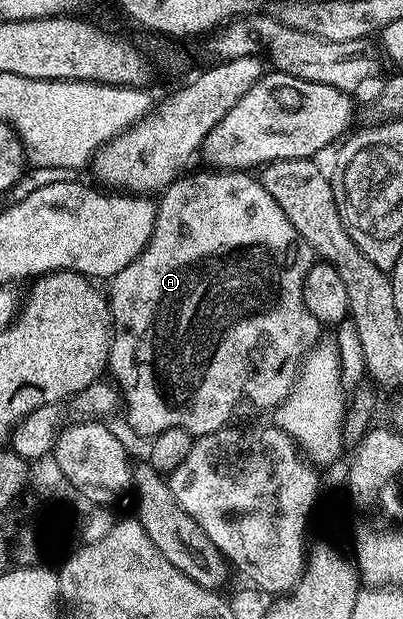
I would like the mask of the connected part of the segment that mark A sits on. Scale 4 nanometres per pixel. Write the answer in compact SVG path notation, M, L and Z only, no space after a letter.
M244 170L208 171L212 172L196 172L193 176L181 174L163 189L159 197L161 200L156 204L156 221L148 245L142 250L142 254L138 254L138 258L134 258L134 262L130 262L130 266L123 268L110 280L112 348L108 352L108 368L110 374L112 372L116 378L114 382L122 395L123 405L125 402L128 406L129 426L145 438L157 436L162 434L162 430L171 428L186 430L193 438L205 436L225 427L231 421L228 419L239 410L240 404L253 404L256 408L275 410L290 394L305 356L321 339L322 325L306 306L304 297L304 283L314 263L314 253L306 238L302 238L302 234L294 230L294 222L290 222L282 206L278 206L278 202L274 202L274 198L266 194L255 175Z

